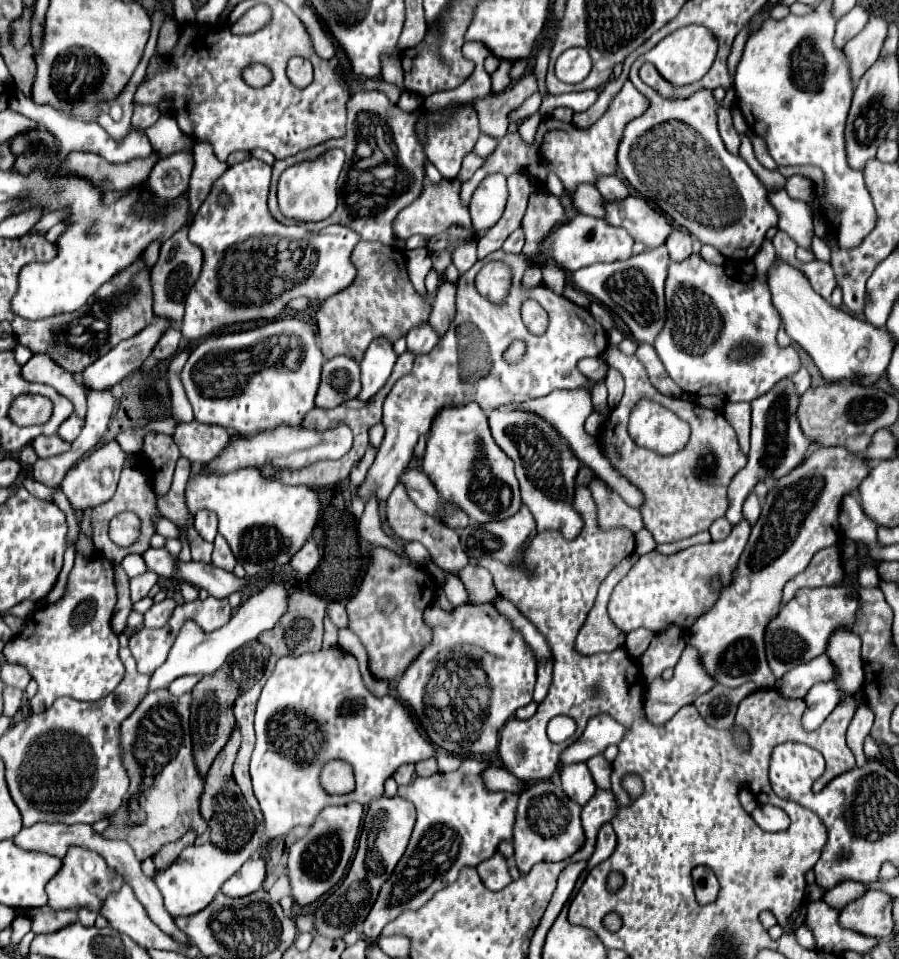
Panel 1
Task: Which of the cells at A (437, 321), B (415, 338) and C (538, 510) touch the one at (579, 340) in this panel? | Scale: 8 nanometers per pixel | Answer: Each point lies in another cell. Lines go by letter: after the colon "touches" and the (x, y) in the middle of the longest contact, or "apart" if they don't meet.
A: touches (455, 311)
B: touches (430, 350)
C: touches (498, 407)

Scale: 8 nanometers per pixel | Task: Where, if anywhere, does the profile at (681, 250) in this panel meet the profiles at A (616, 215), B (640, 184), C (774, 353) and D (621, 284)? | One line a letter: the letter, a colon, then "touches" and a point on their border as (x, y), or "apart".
A: touches (669, 235)
B: touches (687, 232)
C: touches (682, 260)
D: touches (667, 252)

